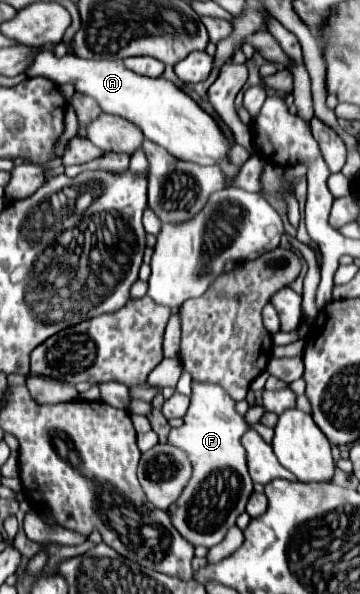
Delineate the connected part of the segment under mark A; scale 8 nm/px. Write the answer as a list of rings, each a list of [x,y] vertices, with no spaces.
[[[50,49],[34,51],[34,61],[26,67],[26,77],[46,77],[56,85],[72,83],[76,93],[90,95],[102,113],[118,115],[130,123],[134,123],[146,139],[156,145],[162,145],[168,153],[182,161],[194,161],[198,165],[214,165],[218,163],[226,177],[238,173],[228,161],[228,143],[218,129],[216,121],[202,111],[196,101],[192,101],[182,89],[178,89],[172,81],[162,77],[150,79],[138,73],[132,73],[122,61],[104,61],[104,59],[80,59],[76,55],[66,55],[62,59],[56,57]]]

